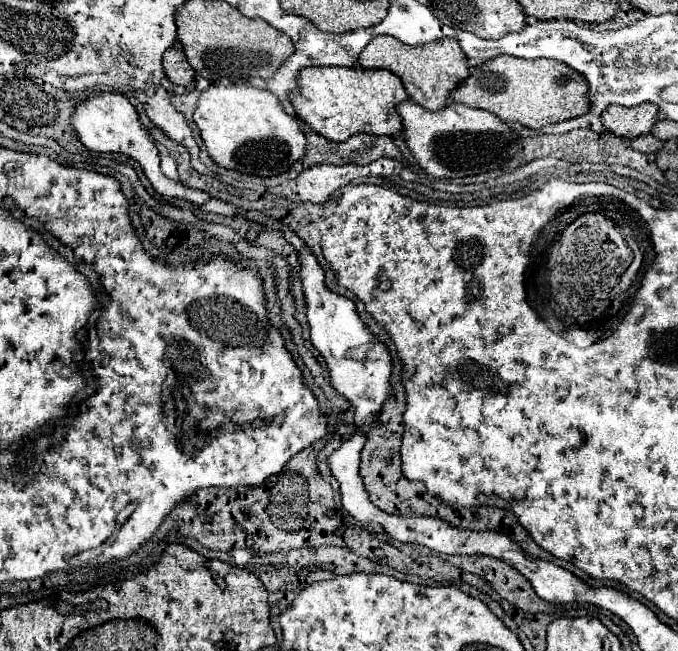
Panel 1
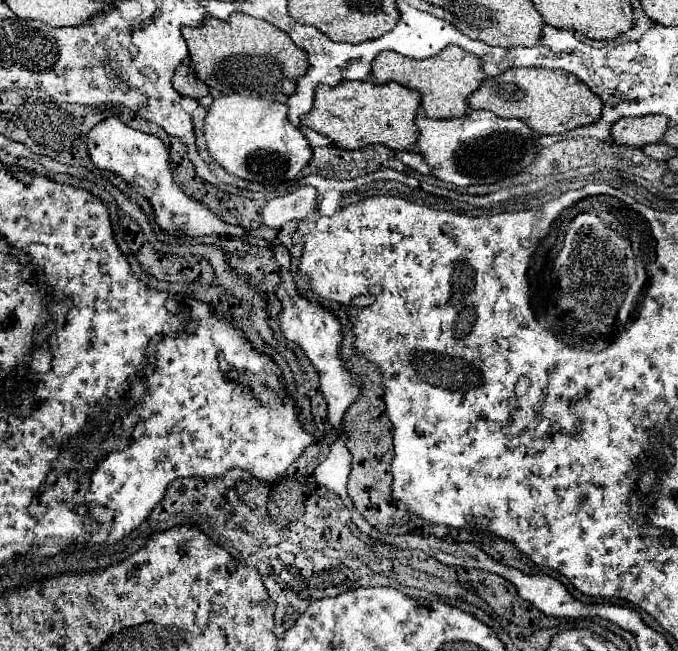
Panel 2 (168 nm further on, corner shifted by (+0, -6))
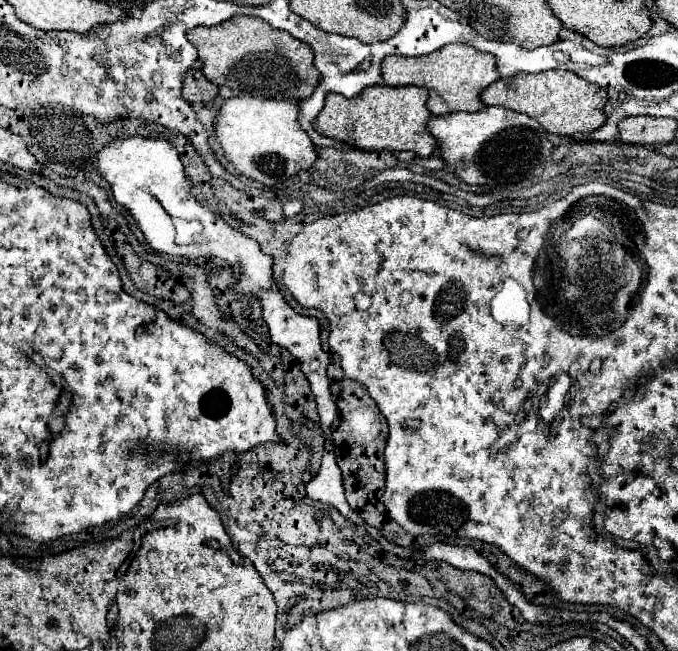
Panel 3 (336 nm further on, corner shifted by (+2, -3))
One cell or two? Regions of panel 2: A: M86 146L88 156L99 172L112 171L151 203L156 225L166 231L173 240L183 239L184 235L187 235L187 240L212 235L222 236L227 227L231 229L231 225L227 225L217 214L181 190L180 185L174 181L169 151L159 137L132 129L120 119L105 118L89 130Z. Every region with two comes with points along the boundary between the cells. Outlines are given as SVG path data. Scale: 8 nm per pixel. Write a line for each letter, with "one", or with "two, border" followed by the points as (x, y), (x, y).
A: one

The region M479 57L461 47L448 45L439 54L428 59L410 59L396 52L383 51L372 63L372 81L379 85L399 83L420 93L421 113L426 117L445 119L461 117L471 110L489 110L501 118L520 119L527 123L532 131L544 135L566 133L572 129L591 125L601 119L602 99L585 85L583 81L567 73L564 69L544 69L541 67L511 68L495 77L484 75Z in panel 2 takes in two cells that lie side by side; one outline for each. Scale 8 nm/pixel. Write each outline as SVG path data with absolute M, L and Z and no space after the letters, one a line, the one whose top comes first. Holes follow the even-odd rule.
M448 45L439 54L428 59L410 59L396 52L383 51L372 63L372 81L379 85L399 83L420 93L421 113L426 117L445 119L470 113L468 97L481 87L486 79L479 57L461 47Z
M541 67L511 68L495 77L488 77L468 97L471 110L489 110L501 118L520 119L532 131L544 135L566 133L591 125L601 119L602 99L583 81L564 69Z

